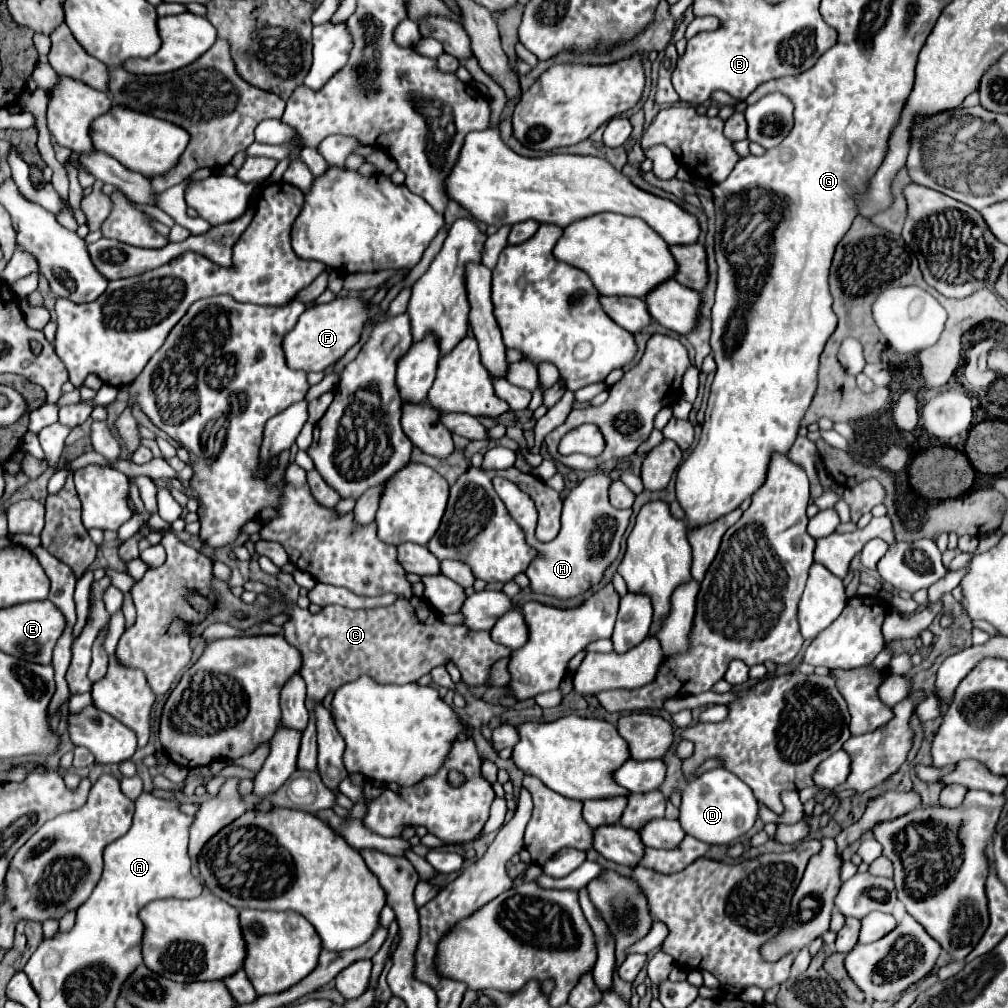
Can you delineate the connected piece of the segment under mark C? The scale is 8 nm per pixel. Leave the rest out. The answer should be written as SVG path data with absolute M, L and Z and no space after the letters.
M399 597L393 605L389 605L389 607L375 607L375 609L347 609L347 607L339 607L339 605L329 605L329 607L323 607L317 615L313 615L309 609L301 609L297 603L285 603L285 615L289 617L289 621L283 623L283 635L285 635L287 643L291 643L291 645L301 653L301 677L303 677L305 683L307 683L307 709L309 709L309 711L311 711L311 707L313 707L319 699L323 699L323 697L327 695L329 689L339 689L343 683L353 681L353 679L357 679L357 677L363 675L363 673L365 673L365 675L371 675L377 683L397 683L397 685L401 685L401 683L411 683L411 681L421 679L421 677L423 677L425 673L429 673L433 667L443 665L443 663L447 663L449 659L455 661L455 665L457 665L459 671L461 671L463 681L465 681L469 687L483 687L483 683L485 683L487 677L489 677L491 665L493 665L495 661L499 661L499 659L503 659L503 657L509 655L509 649L507 649L507 647L503 647L503 645L491 641L489 631L469 631L469 629L463 627L463 625L445 625L445 623L441 623L441 621L437 619L437 613L427 605L425 599L415 599L415 597L413 597L411 601L407 601L405 597Z

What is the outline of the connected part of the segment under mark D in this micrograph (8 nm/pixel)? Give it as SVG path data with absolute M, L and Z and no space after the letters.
M711 769L683 789L679 823L683 831L709 845L725 845L747 833L757 819L757 799L747 783L727 769Z

